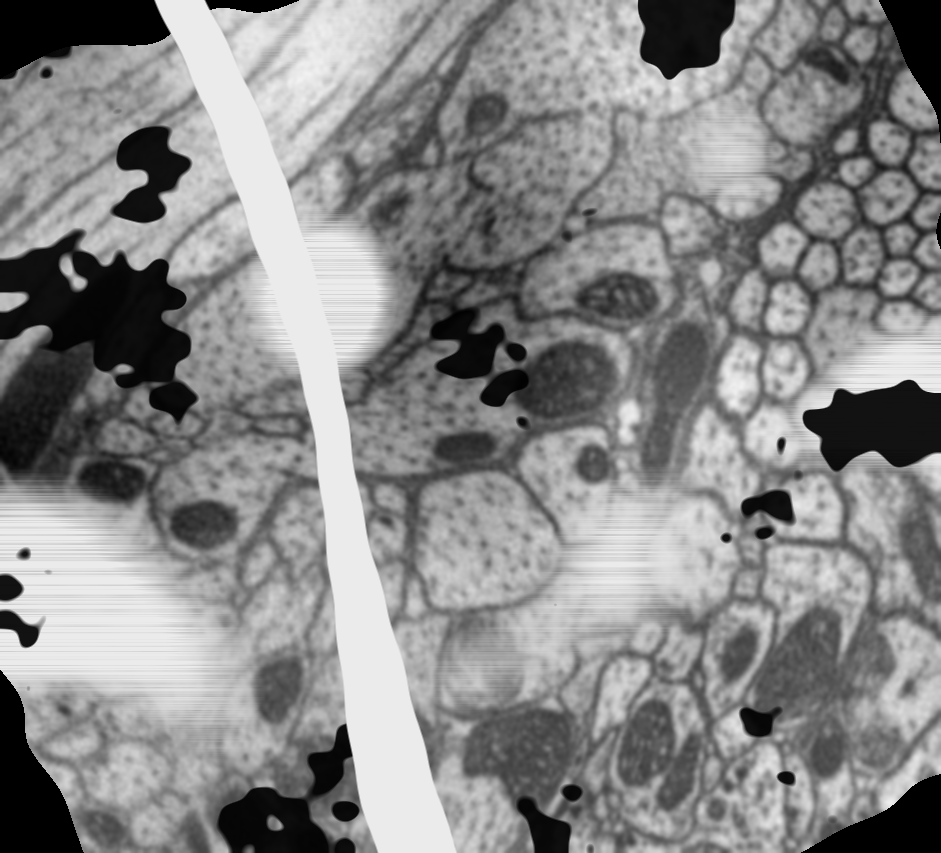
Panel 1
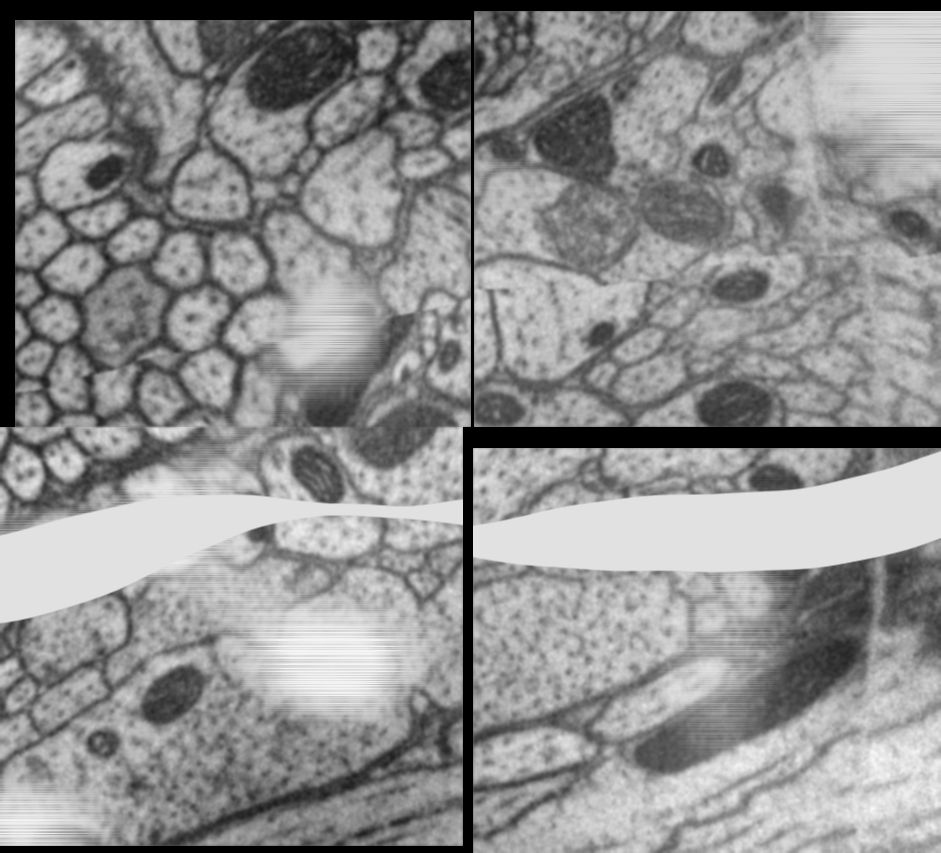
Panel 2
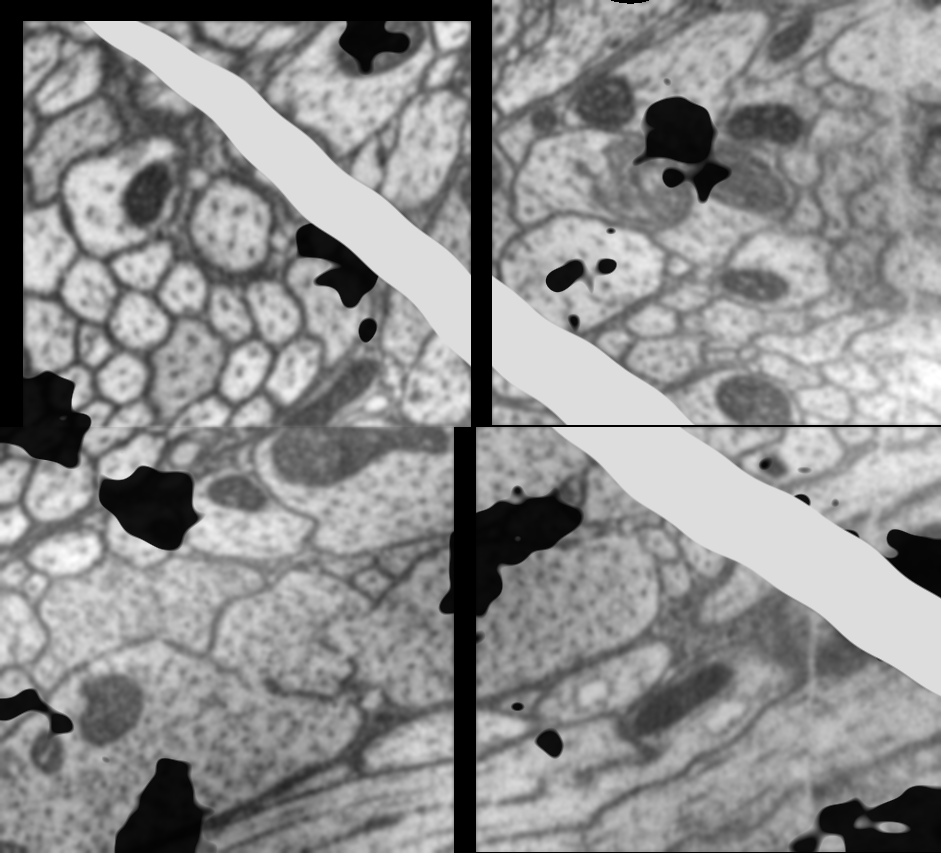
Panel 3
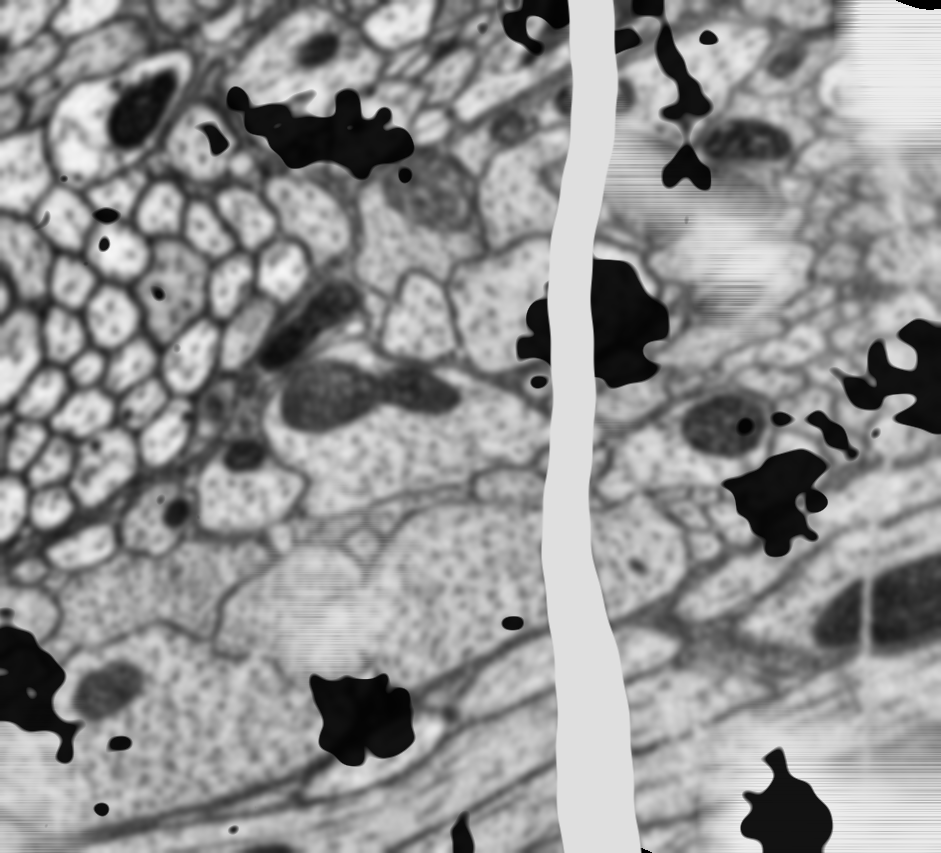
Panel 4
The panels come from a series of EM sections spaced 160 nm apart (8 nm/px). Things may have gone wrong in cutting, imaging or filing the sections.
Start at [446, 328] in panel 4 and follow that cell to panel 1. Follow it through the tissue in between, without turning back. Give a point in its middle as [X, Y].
[566, 472]

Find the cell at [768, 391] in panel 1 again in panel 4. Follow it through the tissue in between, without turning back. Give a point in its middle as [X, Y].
[232, 283]

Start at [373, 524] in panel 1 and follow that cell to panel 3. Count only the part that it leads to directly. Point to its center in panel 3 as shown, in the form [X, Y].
[656, 319]

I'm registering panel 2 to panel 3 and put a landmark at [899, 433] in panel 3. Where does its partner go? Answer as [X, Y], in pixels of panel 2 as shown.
[894, 421]

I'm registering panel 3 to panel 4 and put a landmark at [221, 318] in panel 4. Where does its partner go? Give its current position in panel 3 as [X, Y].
[247, 384]

